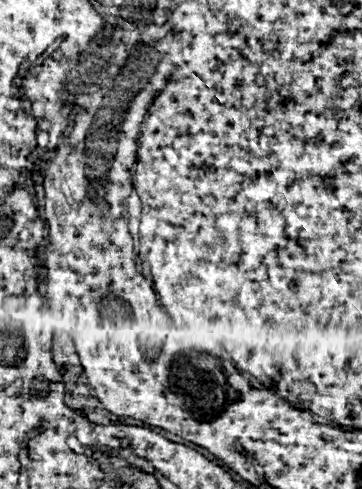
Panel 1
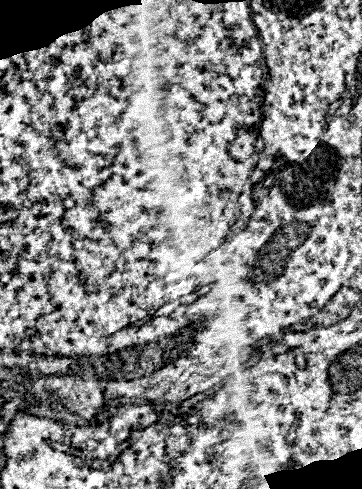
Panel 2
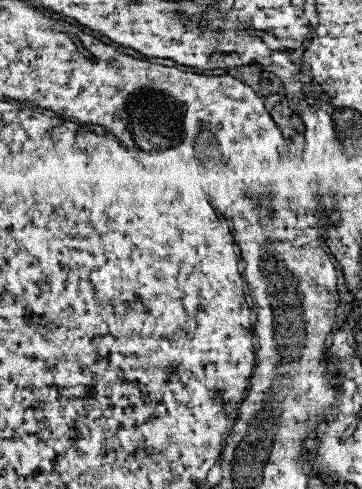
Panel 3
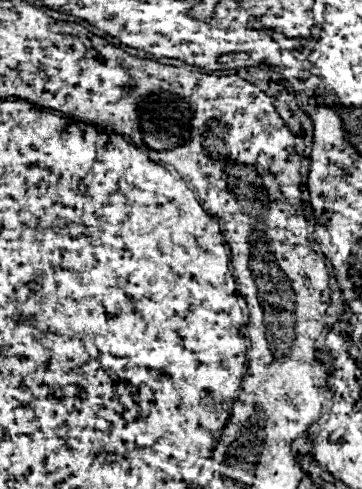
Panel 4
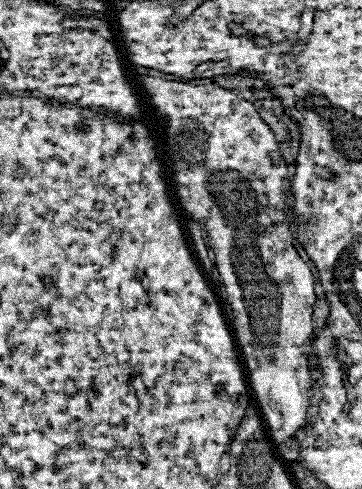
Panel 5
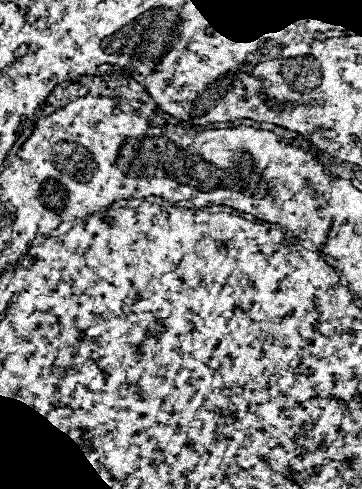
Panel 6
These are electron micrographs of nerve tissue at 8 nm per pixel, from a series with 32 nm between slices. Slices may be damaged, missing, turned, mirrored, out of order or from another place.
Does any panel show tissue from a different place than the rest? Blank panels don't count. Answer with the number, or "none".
none

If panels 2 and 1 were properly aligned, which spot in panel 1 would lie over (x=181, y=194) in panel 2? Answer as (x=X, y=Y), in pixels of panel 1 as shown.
(x=222, y=294)

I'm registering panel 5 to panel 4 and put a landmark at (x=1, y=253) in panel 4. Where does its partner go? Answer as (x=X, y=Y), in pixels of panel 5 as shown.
(x=16, y=247)

